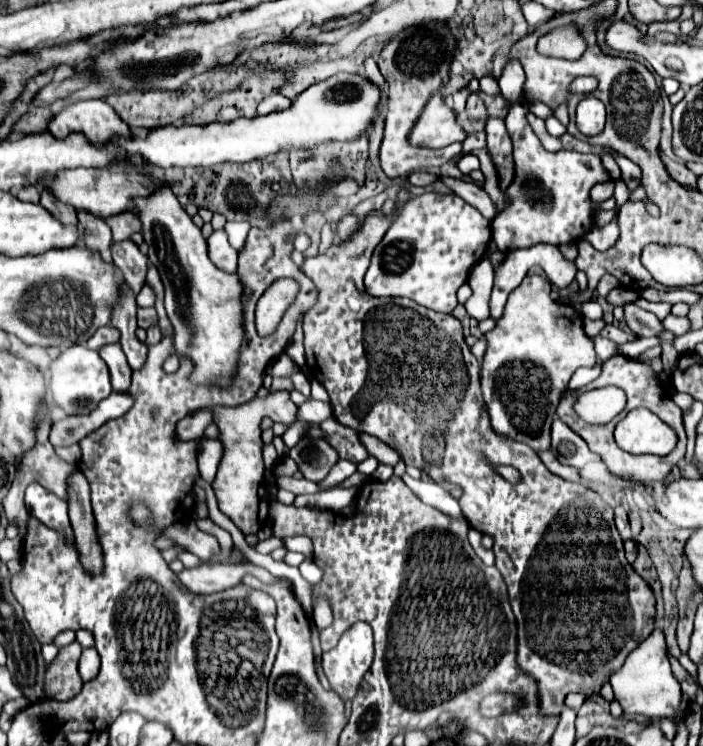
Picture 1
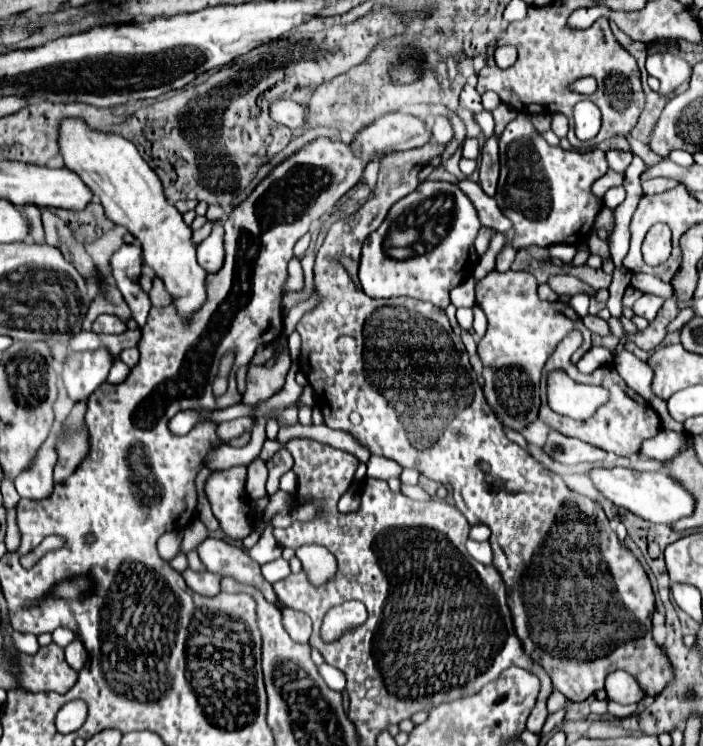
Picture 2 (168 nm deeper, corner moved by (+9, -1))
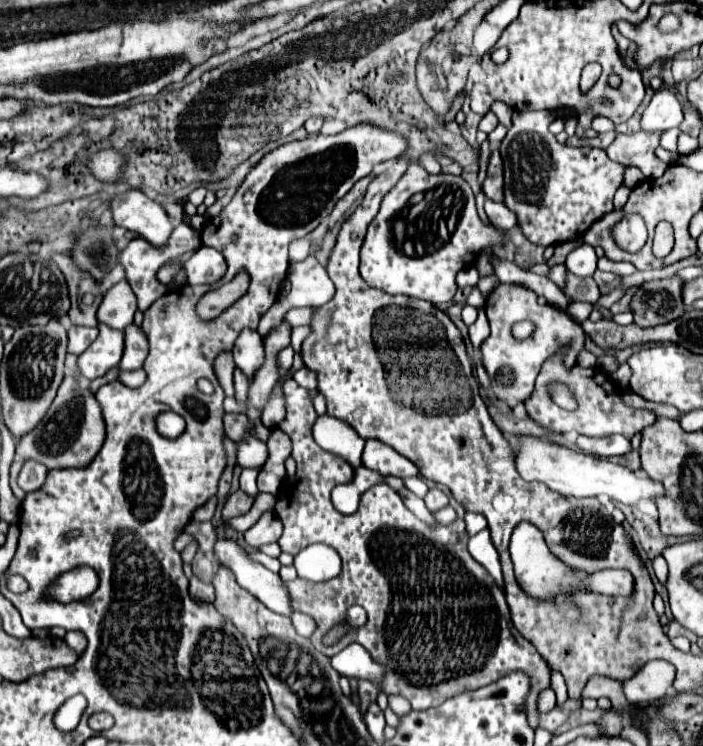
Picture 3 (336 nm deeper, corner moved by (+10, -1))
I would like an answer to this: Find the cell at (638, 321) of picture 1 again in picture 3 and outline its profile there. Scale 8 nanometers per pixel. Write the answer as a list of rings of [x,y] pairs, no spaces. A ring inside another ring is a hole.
[[[567,272],[567,288],[565,288],[565,292],[571,296],[571,300],[583,300],[583,302],[591,302],[591,304],[595,304],[597,296],[601,296],[593,278],[579,280],[569,272]]]

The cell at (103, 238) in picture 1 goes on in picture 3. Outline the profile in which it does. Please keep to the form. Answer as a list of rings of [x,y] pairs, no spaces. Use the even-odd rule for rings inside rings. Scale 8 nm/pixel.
[[[137,326],[125,328],[125,352],[119,362],[121,370],[139,370],[143,366],[143,360],[147,358],[147,338]]]

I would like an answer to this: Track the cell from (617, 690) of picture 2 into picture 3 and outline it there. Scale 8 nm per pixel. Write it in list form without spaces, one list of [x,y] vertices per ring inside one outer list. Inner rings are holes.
[[[653,660],[643,666],[633,678],[621,682],[621,690],[631,704],[639,702],[655,702],[665,696],[673,682],[673,666],[665,660]]]

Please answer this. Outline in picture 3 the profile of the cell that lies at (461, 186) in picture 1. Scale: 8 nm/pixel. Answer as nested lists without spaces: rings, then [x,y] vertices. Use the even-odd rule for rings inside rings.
[[[485,198],[485,214],[489,216],[491,224],[501,230],[511,230],[517,224],[515,214],[503,202],[493,202],[493,200]]]

